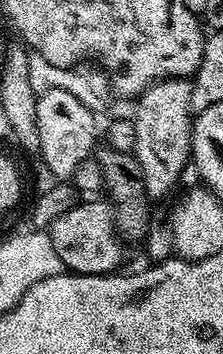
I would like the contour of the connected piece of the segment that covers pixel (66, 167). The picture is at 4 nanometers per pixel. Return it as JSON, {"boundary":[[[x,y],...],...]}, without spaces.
{"boundary":[[[54,89],[39,94],[36,98],[36,126],[40,140],[39,156],[44,156],[44,165],[56,179],[68,179],[79,164],[93,156],[97,148],[95,112],[82,104],[70,92]]]}

